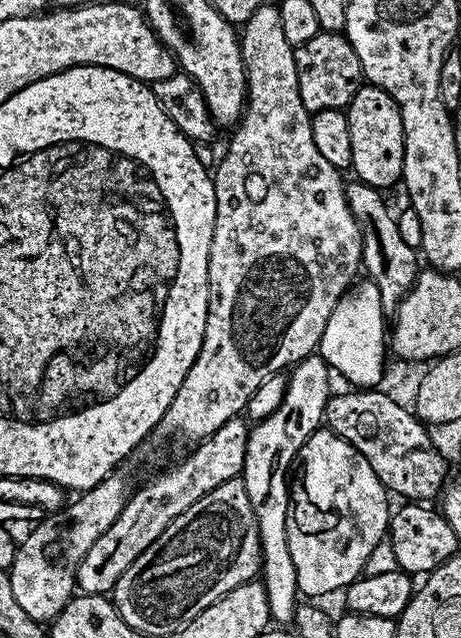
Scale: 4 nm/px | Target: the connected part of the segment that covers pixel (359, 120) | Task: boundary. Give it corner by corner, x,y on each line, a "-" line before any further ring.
363,86
347,109
351,130
351,172
362,184
386,190
401,180
405,131
397,103
381,88

